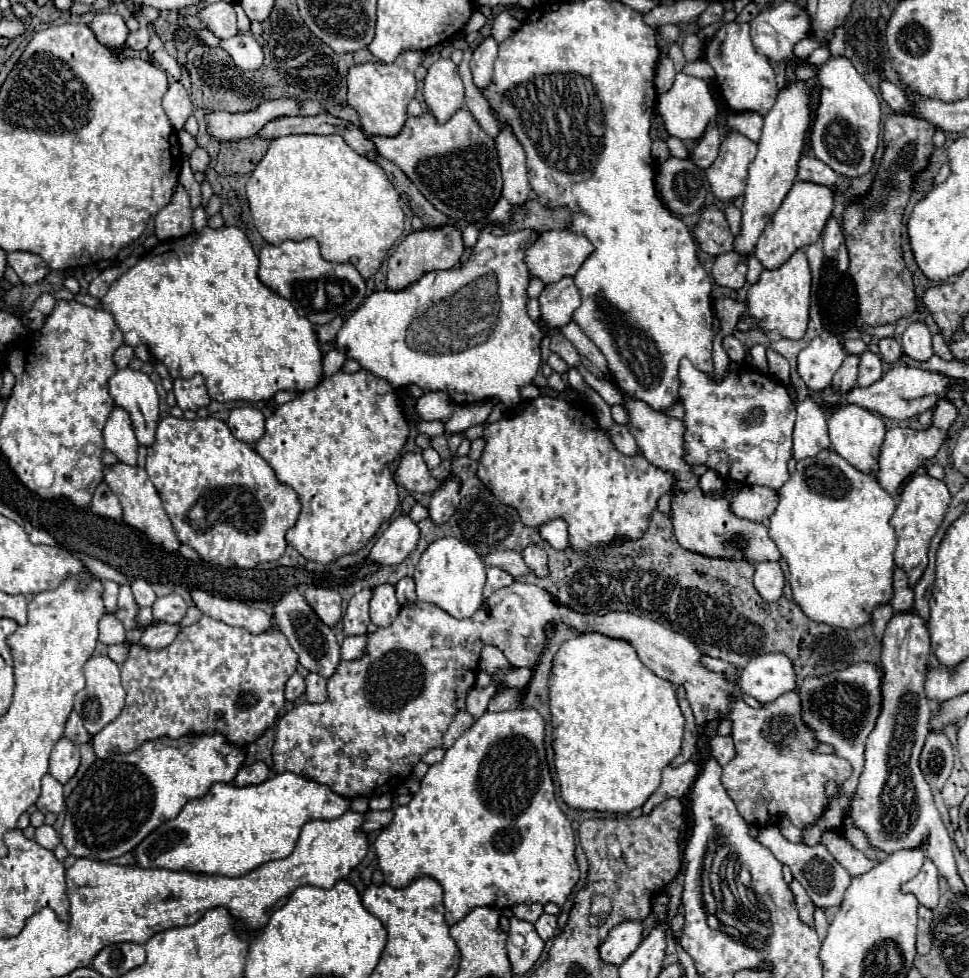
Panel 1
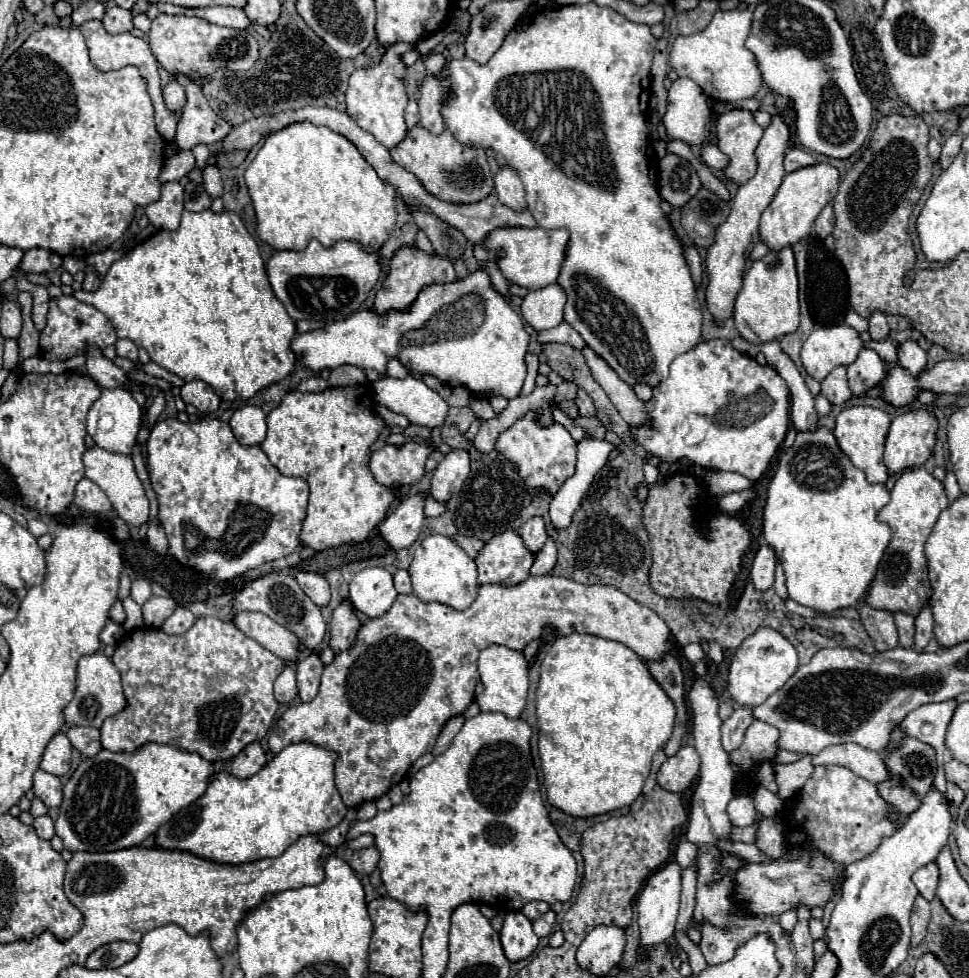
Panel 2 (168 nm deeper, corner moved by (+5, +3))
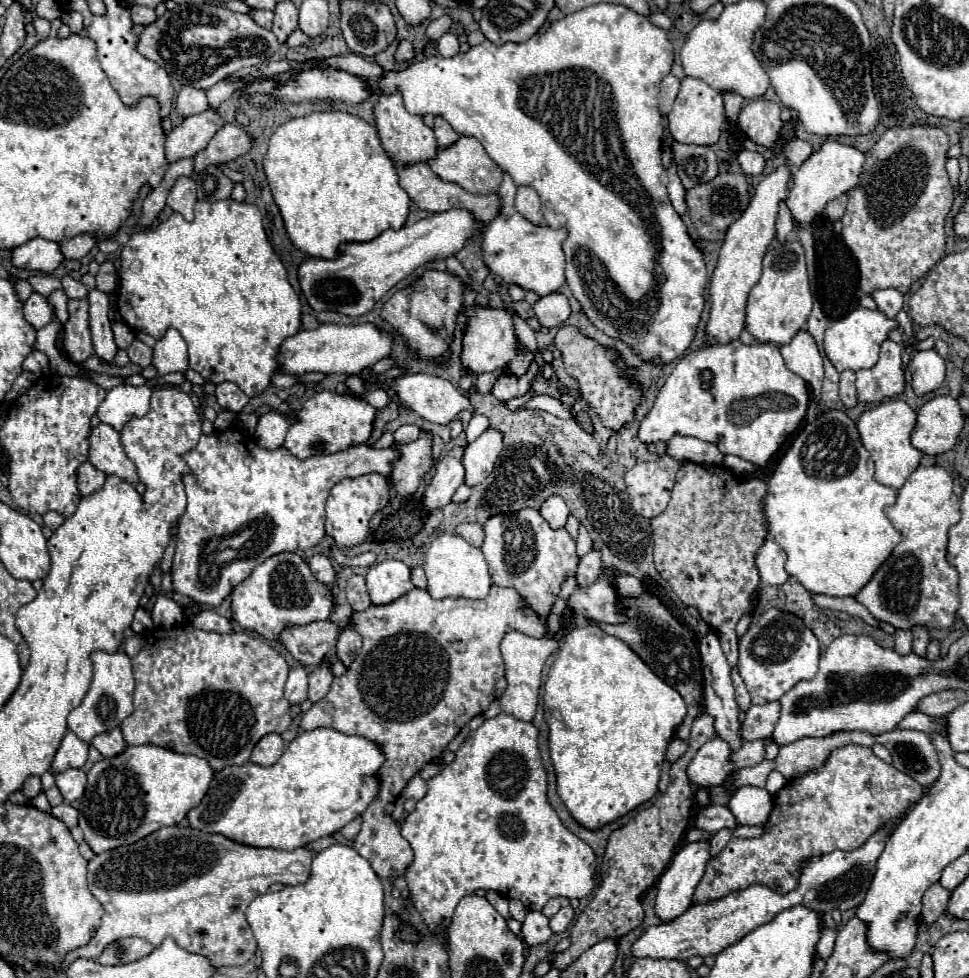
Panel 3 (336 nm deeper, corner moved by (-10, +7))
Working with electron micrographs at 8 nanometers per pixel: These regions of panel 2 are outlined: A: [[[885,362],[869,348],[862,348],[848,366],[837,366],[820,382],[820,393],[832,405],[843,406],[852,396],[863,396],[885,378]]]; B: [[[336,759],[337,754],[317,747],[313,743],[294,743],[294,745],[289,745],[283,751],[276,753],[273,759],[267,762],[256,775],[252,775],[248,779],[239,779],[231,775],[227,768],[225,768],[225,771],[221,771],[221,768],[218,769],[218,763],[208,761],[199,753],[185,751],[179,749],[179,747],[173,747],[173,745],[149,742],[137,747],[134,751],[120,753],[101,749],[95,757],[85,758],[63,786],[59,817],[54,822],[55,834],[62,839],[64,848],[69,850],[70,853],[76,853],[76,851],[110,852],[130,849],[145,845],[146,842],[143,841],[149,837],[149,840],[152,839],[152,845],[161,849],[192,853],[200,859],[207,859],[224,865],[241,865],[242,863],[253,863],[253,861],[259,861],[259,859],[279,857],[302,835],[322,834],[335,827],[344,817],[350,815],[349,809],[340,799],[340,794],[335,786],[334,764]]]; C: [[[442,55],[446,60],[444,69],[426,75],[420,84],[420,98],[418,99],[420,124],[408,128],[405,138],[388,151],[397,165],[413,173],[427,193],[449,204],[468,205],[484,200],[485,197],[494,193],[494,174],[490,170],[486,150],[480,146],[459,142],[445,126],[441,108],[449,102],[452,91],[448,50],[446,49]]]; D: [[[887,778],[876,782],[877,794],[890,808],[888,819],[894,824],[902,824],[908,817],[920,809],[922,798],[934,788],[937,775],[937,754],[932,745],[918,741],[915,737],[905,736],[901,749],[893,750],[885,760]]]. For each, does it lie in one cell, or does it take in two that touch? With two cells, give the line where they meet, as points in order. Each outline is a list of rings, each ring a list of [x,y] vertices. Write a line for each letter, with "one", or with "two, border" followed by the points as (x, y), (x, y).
A: two, border (847, 366), (847, 384), (853, 395)
B: two, border (217, 768), (208, 781), (204, 793), (163, 822), (156, 829), (152, 839)
C: two, border (420, 124), (435, 134), (446, 128)
D: two, border (886, 766), (903, 781), (921, 798)

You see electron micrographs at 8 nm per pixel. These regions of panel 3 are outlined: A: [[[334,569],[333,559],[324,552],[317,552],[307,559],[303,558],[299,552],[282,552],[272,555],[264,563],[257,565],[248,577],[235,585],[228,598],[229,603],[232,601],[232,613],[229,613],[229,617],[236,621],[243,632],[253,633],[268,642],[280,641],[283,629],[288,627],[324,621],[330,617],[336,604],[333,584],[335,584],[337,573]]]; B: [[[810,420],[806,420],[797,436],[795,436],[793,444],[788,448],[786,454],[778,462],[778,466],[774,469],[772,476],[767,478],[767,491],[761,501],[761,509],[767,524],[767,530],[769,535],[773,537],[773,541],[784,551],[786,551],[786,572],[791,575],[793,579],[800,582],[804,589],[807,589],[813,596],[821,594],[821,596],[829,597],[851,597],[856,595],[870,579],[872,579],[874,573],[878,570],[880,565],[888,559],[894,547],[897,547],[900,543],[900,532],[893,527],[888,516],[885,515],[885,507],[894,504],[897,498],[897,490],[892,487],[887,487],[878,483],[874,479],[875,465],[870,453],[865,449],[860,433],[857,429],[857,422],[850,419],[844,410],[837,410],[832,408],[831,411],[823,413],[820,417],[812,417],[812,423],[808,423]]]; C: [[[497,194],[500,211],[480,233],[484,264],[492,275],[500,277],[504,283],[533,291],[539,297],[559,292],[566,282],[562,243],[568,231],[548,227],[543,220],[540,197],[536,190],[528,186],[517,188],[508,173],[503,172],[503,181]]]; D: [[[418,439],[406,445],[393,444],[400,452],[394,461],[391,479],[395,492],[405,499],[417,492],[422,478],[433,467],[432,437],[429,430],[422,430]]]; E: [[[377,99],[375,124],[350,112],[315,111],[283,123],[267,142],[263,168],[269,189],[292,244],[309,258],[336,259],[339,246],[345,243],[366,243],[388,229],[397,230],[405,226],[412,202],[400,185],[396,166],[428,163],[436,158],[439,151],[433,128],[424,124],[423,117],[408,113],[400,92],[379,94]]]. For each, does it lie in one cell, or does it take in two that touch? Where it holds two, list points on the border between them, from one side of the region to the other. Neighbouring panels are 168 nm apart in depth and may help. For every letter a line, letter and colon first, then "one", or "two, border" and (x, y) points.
A: two, border (306, 559), (311, 572), (321, 582), (332, 586)
B: one
C: two, border (517, 188), (514, 194), (514, 207), (534, 224), (543, 223)
D: one
E: two, border (375, 124), (379, 141), (395, 166)

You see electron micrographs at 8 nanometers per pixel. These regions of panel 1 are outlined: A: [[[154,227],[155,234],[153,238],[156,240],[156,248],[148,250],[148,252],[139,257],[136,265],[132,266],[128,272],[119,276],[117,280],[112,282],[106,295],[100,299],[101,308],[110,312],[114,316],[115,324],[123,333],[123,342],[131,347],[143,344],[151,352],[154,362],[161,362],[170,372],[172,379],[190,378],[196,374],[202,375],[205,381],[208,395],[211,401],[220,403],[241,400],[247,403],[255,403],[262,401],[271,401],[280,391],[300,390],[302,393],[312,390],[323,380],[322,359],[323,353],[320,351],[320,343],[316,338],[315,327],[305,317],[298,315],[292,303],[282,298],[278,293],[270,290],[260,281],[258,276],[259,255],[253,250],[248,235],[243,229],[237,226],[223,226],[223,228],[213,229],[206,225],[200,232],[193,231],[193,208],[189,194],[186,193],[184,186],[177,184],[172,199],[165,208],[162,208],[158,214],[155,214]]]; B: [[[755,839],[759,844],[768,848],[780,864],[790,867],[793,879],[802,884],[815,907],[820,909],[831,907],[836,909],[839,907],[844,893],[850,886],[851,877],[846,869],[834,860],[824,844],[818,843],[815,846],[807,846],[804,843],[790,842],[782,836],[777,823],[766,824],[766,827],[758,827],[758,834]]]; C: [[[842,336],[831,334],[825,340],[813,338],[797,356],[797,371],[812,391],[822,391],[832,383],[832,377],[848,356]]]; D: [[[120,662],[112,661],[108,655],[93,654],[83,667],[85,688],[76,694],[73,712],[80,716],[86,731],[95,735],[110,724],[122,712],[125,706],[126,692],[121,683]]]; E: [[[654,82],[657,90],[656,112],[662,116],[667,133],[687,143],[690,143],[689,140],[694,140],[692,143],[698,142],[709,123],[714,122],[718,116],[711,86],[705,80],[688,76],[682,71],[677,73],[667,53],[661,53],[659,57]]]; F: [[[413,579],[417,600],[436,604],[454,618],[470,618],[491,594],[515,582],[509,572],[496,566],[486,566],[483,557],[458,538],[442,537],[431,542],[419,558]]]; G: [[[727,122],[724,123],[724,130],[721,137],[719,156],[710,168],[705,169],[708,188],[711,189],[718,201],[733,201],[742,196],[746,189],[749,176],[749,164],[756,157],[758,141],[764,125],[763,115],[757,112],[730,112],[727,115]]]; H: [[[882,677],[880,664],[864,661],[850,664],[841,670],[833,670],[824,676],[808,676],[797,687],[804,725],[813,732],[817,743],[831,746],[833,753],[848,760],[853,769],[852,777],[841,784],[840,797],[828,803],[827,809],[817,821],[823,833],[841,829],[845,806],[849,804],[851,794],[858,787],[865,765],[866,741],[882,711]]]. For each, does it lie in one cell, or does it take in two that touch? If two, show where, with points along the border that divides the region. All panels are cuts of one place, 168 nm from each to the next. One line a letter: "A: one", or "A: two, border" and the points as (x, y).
A: two, border (192, 231), (180, 237), (156, 242)
B: one
C: one
D: one
E: two, border (676, 72), (671, 86), (666, 91), (657, 95)
F: two, border (487, 566), (485, 568), (486, 577), (482, 588), (482, 594), (485, 598)
G: two, border (726, 129), (736, 129), (756, 143)
H: one

